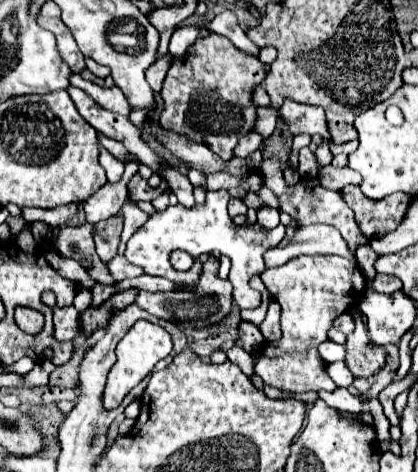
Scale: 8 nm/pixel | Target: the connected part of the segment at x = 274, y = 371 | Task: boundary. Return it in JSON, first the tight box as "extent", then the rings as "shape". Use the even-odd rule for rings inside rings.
{"extent":[254,256,364,394],"shape":[[[297,256],[284,266],[268,268],[268,272],[260,278],[272,298],[282,306],[282,338],[264,344],[262,356],[256,356],[254,372],[268,386],[288,394],[302,394],[310,390],[334,392],[338,386],[328,376],[328,362],[320,356],[318,346],[328,340],[332,322],[364,294],[364,276],[360,268],[340,256]],[[354,276],[358,276],[358,290]]]}

